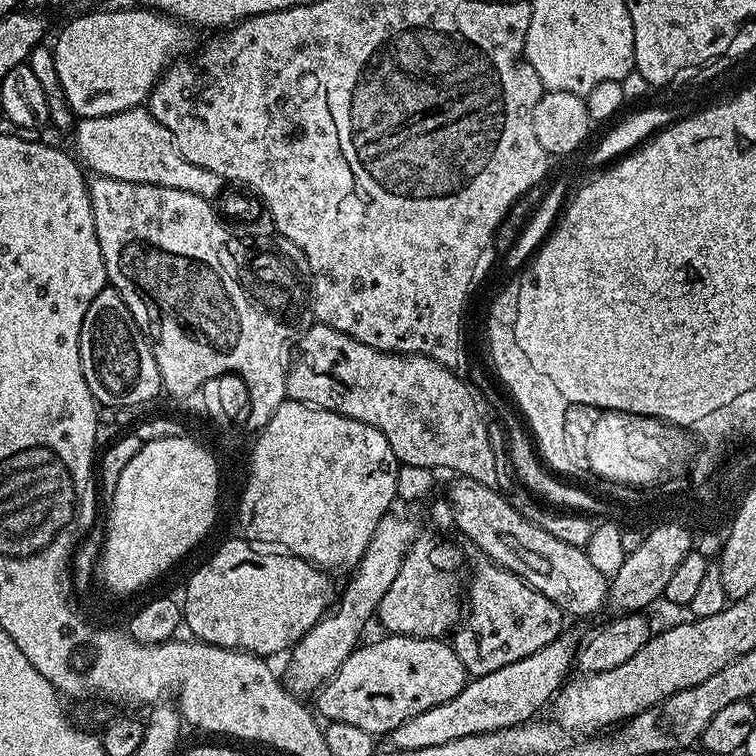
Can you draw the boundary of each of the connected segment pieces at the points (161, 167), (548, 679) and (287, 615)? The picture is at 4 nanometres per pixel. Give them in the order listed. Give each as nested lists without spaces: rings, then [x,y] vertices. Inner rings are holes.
[[[141,106],[122,110],[118,114],[106,114],[102,118],[80,118],[75,121],[76,148],[80,151],[79,159],[89,173],[106,178],[114,178],[118,182],[134,182],[135,184],[149,184],[150,186],[166,186],[174,190],[186,190],[190,194],[198,194],[204,200],[215,201],[220,187],[226,182],[214,170],[206,170],[202,166],[194,166],[182,158],[170,130],[159,124],[147,107]]]
[[[567,632],[557,636],[554,642],[542,646],[542,650],[534,650],[534,654],[518,658],[518,662],[510,662],[510,666],[494,670],[494,674],[469,679],[463,690],[449,703],[440,703],[408,719],[388,734],[388,740],[397,747],[397,751],[404,752],[527,724],[537,714],[543,713],[540,712],[543,708],[545,711],[549,707],[550,701],[564,687],[570,674],[568,671],[573,671],[578,636]]]
[[[239,538],[240,540],[228,540],[192,577],[188,580],[188,585],[184,588],[184,600],[182,599],[182,620],[193,637],[197,641],[205,644],[216,644],[220,648],[237,648],[240,652],[253,652],[256,656],[272,658],[275,652],[287,653],[292,645],[296,644],[308,631],[314,627],[324,613],[328,611],[334,600],[334,592],[332,596],[332,580],[327,571],[323,568],[315,568],[309,564],[300,564],[291,560],[290,557],[281,555],[271,555],[266,550],[261,550],[259,547],[253,546],[247,539]]]

